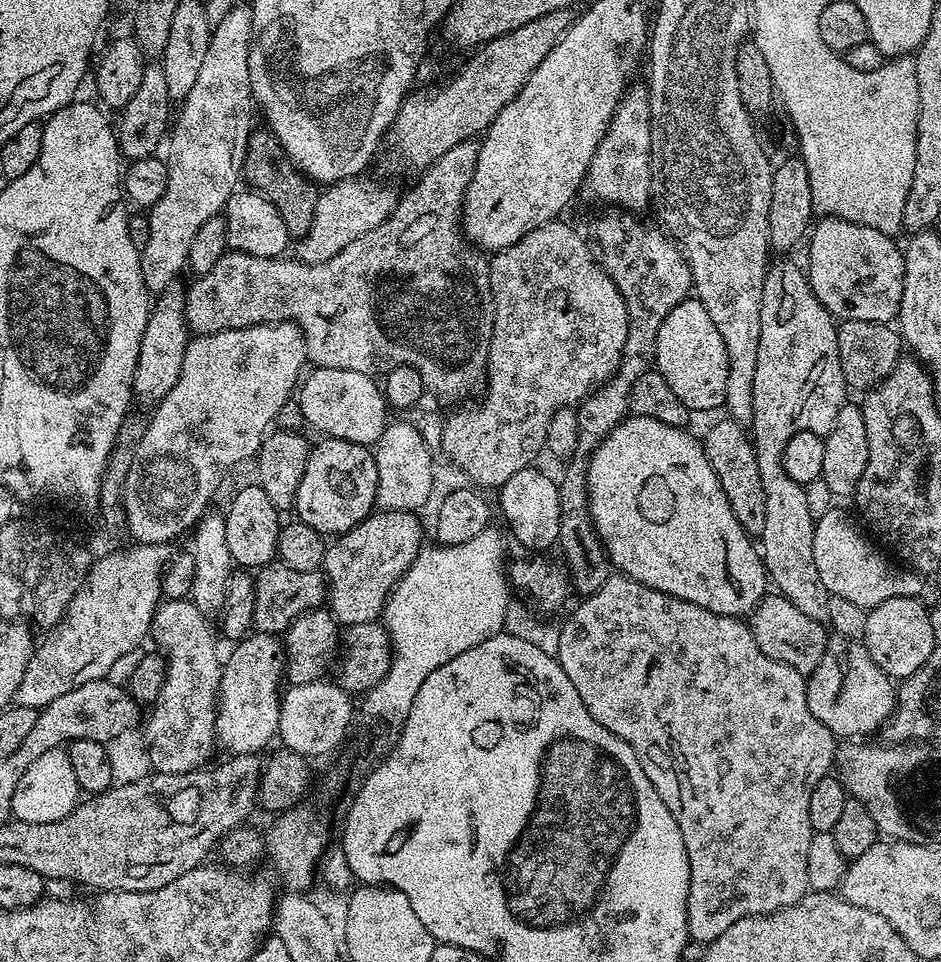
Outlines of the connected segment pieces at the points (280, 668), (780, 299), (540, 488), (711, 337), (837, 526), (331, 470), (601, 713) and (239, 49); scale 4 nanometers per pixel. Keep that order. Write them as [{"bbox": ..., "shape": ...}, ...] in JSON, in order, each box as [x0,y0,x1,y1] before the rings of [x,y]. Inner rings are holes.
[{"bbox":[216,634,286,756],"shape":[[[249,634],[233,648],[236,649],[229,656],[227,653],[222,664],[220,699],[216,706],[216,738],[219,747],[225,748],[225,753],[234,756],[241,756],[247,752],[260,754],[271,740],[277,739],[280,731],[280,680],[282,684],[286,676],[284,645],[281,637],[276,634]]]},{"bbox":[750,258,846,622],"shape":[[[780,258],[780,261],[769,263],[768,273],[764,276],[762,282],[762,334],[758,338],[758,367],[754,369],[754,414],[750,421],[750,435],[752,438],[752,445],[756,451],[756,457],[758,458],[758,474],[762,477],[762,490],[766,494],[766,526],[762,526],[762,530],[758,533],[758,551],[764,561],[764,571],[768,573],[768,579],[771,587],[775,589],[779,595],[786,598],[786,602],[791,602],[795,608],[802,610],[802,614],[808,615],[810,618],[824,622],[828,618],[828,606],[804,606],[804,594],[800,594],[800,574],[796,574],[796,566],[782,566],[780,562],[780,496],[784,496],[784,475],[786,475],[786,469],[782,464],[772,464],[772,450],[786,450],[786,442],[790,442],[788,437],[788,422],[798,422],[798,426],[802,426],[802,432],[809,430],[827,430],[832,427],[834,418],[838,418],[838,410],[842,410],[842,406],[846,402],[846,385],[844,383],[844,376],[842,372],[842,366],[839,365],[839,354],[833,350],[836,343],[836,329],[837,321],[834,319],[831,312],[824,307],[822,302],[818,302],[818,298],[812,293],[812,287],[808,281],[805,269],[799,268],[792,260],[784,260],[788,258]],[[770,362],[772,362],[772,368],[778,368],[778,372],[784,374],[784,380],[776,380],[776,382],[768,382],[768,368],[770,368]]]},{"bbox":[498,466,562,554],"shape":[[[533,466],[530,468],[523,468],[522,470],[518,470],[518,474],[513,474],[512,477],[508,479],[507,482],[505,482],[503,486],[498,489],[498,496],[500,496],[500,508],[502,511],[504,511],[505,522],[508,523],[509,529],[507,528],[507,531],[510,533],[510,536],[510,531],[512,531],[513,538],[516,539],[522,547],[529,548],[529,550],[532,551],[529,553],[532,554],[544,554],[547,553],[544,552],[547,550],[547,548],[555,549],[557,547],[560,538],[560,515],[562,514],[562,506],[558,502],[558,490],[560,489],[559,483],[557,483],[555,479],[551,480],[551,478],[548,477],[546,473],[539,472],[538,469],[539,467]]]},{"bbox":[654,299,728,413],"shape":[[[686,299],[666,314],[666,322],[662,322],[662,330],[658,330],[654,368],[666,378],[670,390],[678,394],[689,413],[712,412],[723,405],[728,373],[726,342],[722,342],[722,334],[718,334],[700,300]]]},{"bbox":[814,506,924,610],"shape":[[[834,506],[816,520],[814,566],[818,566],[822,586],[826,586],[829,596],[847,598],[848,601],[854,602],[854,606],[862,606],[866,610],[890,598],[919,597],[920,591],[924,588],[923,582],[920,581],[923,580],[921,573],[913,572],[899,563],[891,564],[887,560],[889,557],[865,535],[861,525],[853,520],[840,509],[840,506]]]},{"bbox":[294,439,378,538],"shape":[[[321,439],[321,444],[311,449],[306,462],[306,474],[302,474],[302,482],[298,485],[298,494],[294,505],[295,515],[306,526],[314,526],[325,537],[335,538],[341,532],[349,532],[358,526],[365,518],[371,516],[376,508],[376,495],[378,494],[378,466],[371,447],[364,447],[354,442]]]},{"bbox":[556,574,838,946],"shape":[[[613,574],[594,594],[583,597],[581,604],[568,616],[568,621],[559,625],[560,637],[556,659],[560,661],[562,670],[566,670],[566,678],[574,682],[574,690],[578,690],[578,698],[586,702],[586,710],[610,734],[622,738],[634,750],[642,770],[646,770],[646,778],[654,782],[654,790],[658,790],[658,798],[666,802],[666,810],[674,814],[674,822],[678,822],[678,830],[682,830],[682,842],[686,842],[686,854],[690,862],[690,894],[688,895],[688,935],[700,946],[712,943],[718,934],[730,930],[734,922],[751,916],[765,916],[771,912],[782,910],[786,906],[794,906],[810,889],[806,878],[806,854],[810,854],[810,842],[814,835],[810,826],[810,794],[822,778],[833,771],[838,747],[837,737],[814,714],[810,714],[810,702],[806,702],[805,673],[794,670],[758,650],[758,642],[754,642],[751,627],[743,619],[735,616],[719,616],[702,606],[694,606],[694,602],[686,602],[682,598],[674,598],[665,592],[654,590],[642,582],[623,574]]]},{"bbox":[140,3,254,294],"shape":[[[247,3],[240,4],[237,8],[232,8],[219,21],[215,21],[212,37],[210,38],[210,46],[206,50],[206,58],[202,61],[202,71],[198,74],[194,86],[190,90],[190,94],[186,94],[186,98],[179,105],[178,111],[174,116],[174,123],[170,128],[170,143],[167,145],[168,156],[166,155],[166,163],[168,165],[168,185],[166,186],[166,194],[162,194],[162,198],[158,198],[158,202],[153,208],[147,209],[148,229],[150,230],[150,238],[146,242],[146,246],[140,249],[140,265],[142,266],[142,278],[147,286],[149,293],[159,294],[166,290],[166,286],[177,283],[180,271],[185,271],[188,255],[190,254],[190,238],[194,238],[195,232],[201,228],[202,222],[221,215],[228,199],[232,197],[232,193],[237,191],[238,185],[241,183],[242,173],[244,170],[244,155],[248,149],[248,138],[254,131],[254,123],[252,124],[252,112],[254,116],[254,101],[252,99],[252,91],[250,90],[250,50],[252,49],[252,9]]]}]

